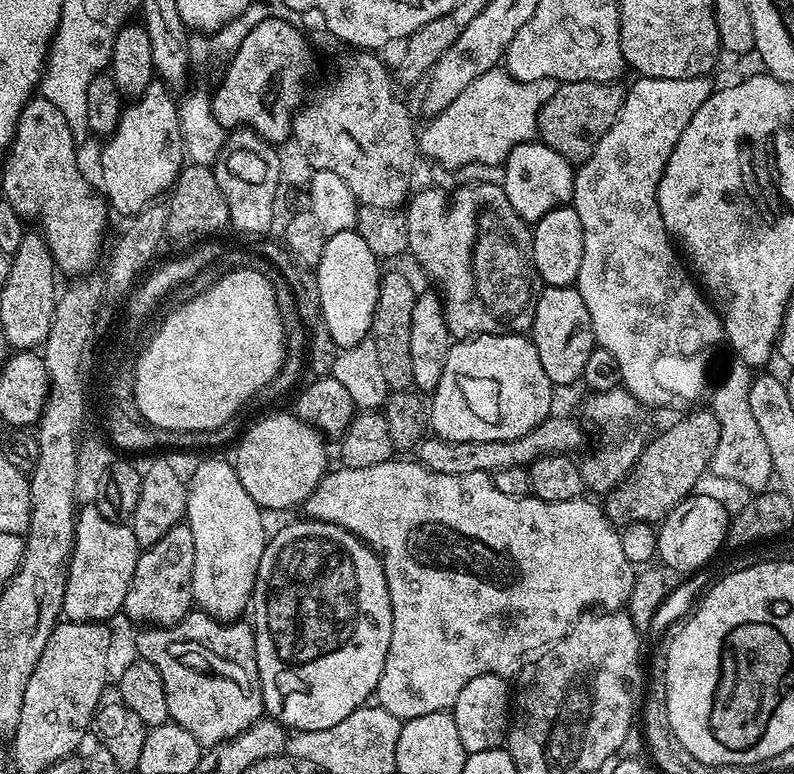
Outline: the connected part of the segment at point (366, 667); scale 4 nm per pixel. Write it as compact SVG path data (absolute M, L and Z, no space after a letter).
M299 519L273 536L271 533L264 545L252 591L250 623L256 634L256 661L265 713L285 729L305 732L335 726L346 714L369 703L390 650L392 607L382 562L363 540L342 526Z

